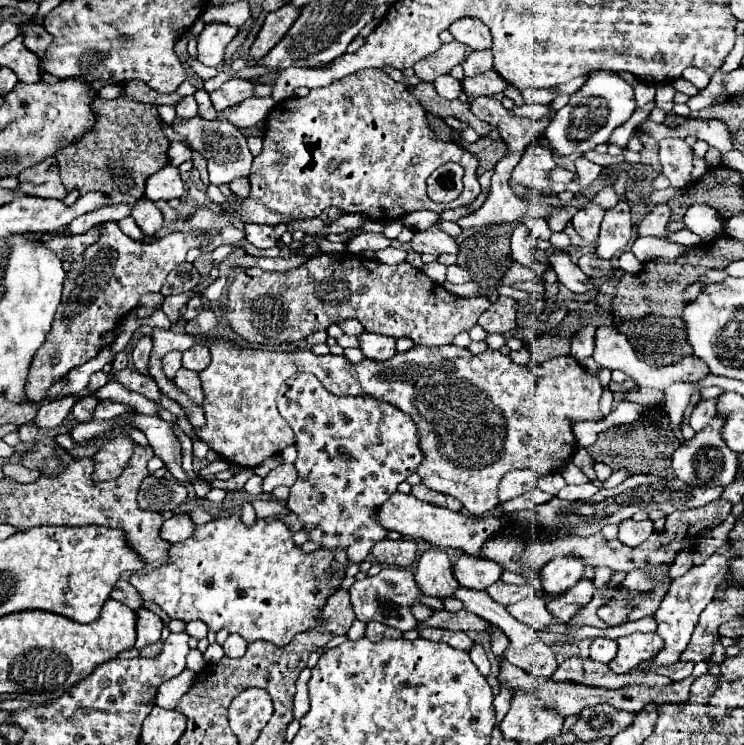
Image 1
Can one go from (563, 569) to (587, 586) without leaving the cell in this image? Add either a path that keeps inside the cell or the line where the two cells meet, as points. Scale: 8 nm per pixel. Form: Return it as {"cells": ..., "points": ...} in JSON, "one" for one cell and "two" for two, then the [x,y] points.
{"cells":"two","points":[[544,594],[558,596],[559,594],[568,591],[568,589],[571,589],[582,578]]}

